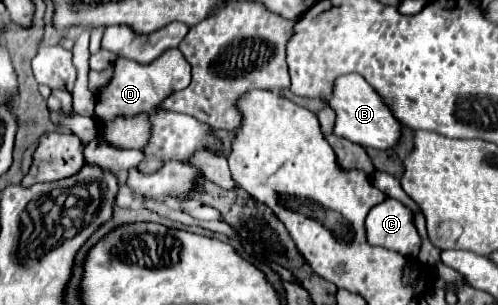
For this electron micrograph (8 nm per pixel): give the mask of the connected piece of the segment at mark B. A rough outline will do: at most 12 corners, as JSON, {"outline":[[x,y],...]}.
{"outline":[[361,75],[339,77],[335,133],[381,151],[403,123]]}

